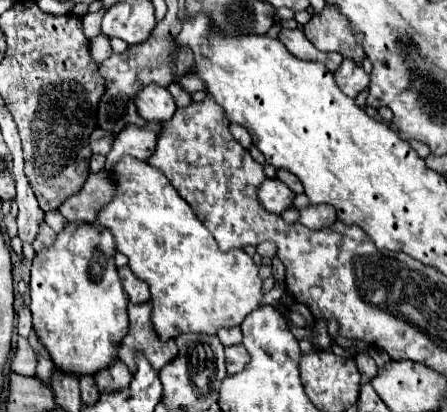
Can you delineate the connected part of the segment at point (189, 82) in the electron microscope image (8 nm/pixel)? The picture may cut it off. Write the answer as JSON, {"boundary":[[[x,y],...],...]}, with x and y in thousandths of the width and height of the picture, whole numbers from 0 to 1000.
{"boundary":[[[412,184],[403,199],[398,199],[412,218],[421,218],[425,228],[434,228],[434,223],[461,223],[461,199],[452,199],[452,189],[443,189],[443,184]]]}

